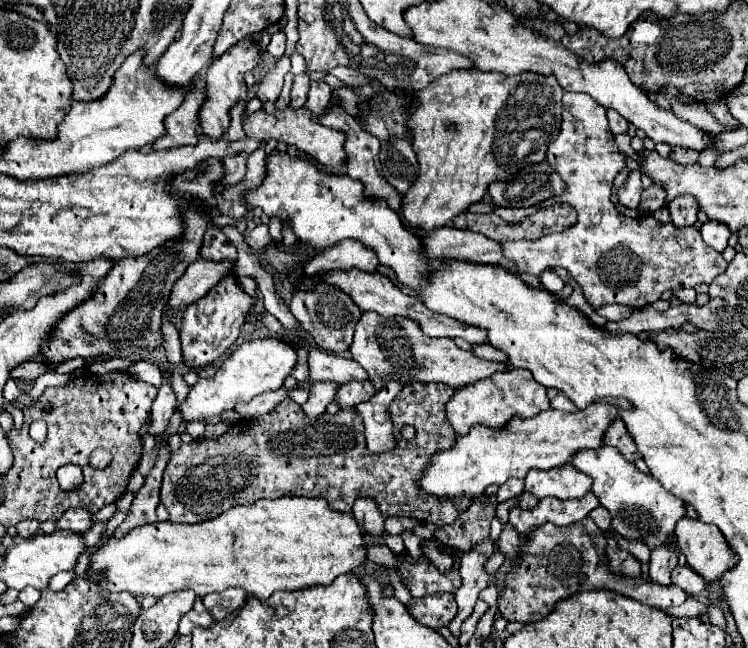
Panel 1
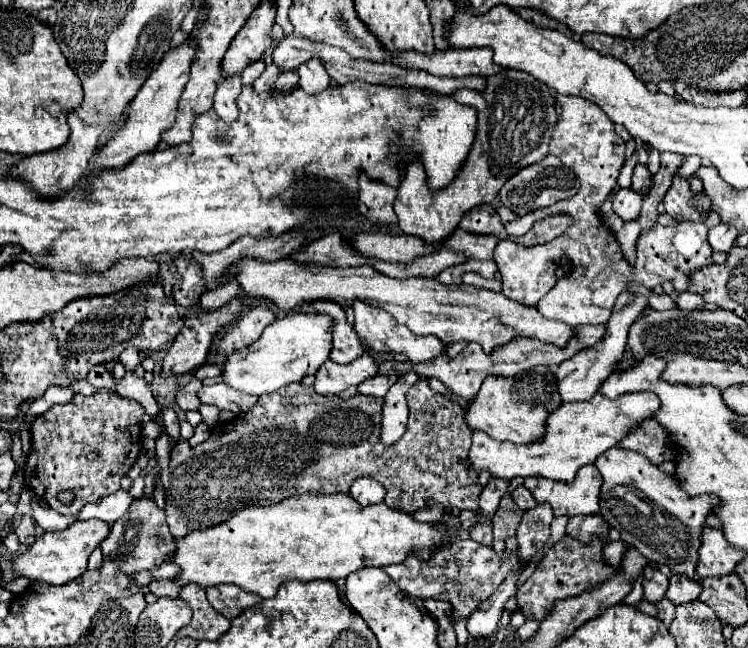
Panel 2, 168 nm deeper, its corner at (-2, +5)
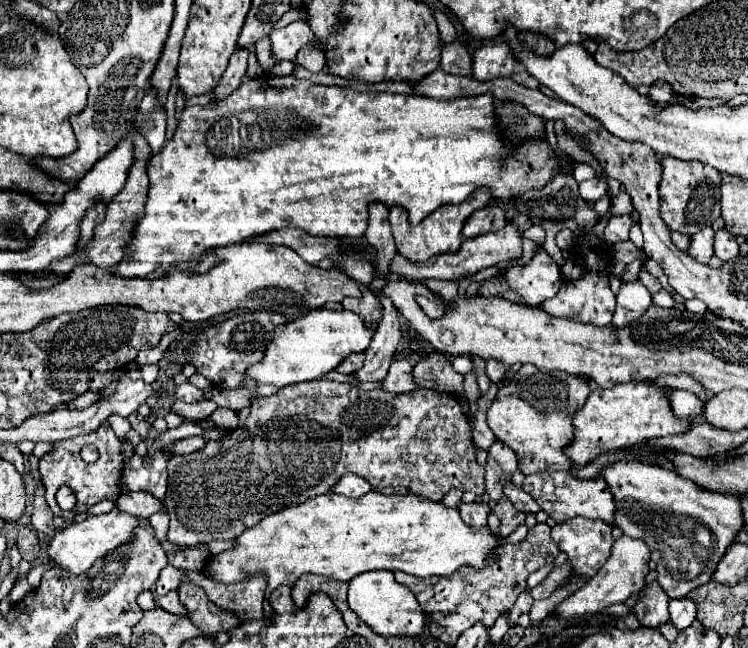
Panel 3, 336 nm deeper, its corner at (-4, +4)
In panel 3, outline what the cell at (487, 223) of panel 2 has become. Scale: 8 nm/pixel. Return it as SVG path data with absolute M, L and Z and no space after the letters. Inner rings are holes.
M486 205L484 209L478 209L474 211L464 229L462 229L462 235L464 237L478 237L480 233L490 233L490 231L496 231L496 229L504 229L506 225L506 215L504 211L498 207L498 205Z

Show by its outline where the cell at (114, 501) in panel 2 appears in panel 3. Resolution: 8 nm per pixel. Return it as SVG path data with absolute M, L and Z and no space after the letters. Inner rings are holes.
M136 491L136 493L122 493L116 499L116 507L122 513L130 513L134 517L150 517L152 513L162 509L162 501L158 501L146 491Z

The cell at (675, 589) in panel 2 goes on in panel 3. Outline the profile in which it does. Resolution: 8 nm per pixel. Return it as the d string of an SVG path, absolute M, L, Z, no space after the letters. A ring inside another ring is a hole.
M688 597L670 599L670 619L678 629L686 629L696 619L696 603Z

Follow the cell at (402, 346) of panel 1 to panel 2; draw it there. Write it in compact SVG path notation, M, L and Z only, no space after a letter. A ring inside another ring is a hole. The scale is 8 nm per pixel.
M358 300L352 304L352 308L356 312L354 328L356 328L358 336L370 346L370 352L380 354L380 352L386 352L386 350L394 350L394 352L408 356L412 362L428 362L432 358L444 354L444 344L436 336L416 336L416 334L412 334L404 324L398 324L394 320L394 316L390 316L386 310L374 308L374 306L358 302Z

